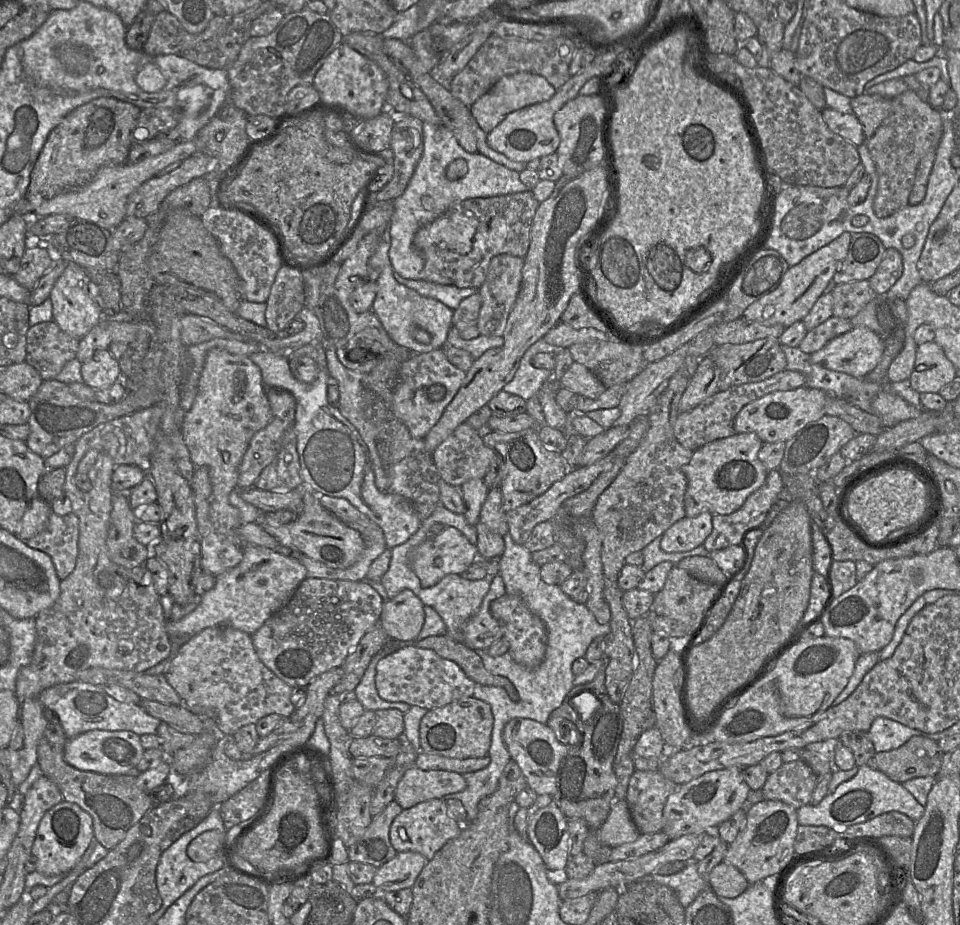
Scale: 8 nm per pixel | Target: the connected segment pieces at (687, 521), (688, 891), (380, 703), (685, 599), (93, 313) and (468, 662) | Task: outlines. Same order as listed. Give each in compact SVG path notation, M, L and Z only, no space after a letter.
M702 512L696 517L684 517L662 536L661 549L668 553L687 552L703 545L712 532L712 514Z
M694 859L685 861L688 862L687 866L678 873L672 875L652 873L642 878L652 879L671 888L684 908L688 907L699 893L708 887L707 882L698 873L698 861Z
M371 659L359 684L355 688L357 700L365 710L377 711L383 709L398 709L403 714L407 713L410 705L404 702L388 702L380 698L375 686L376 666L379 661Z
M674 565L667 576L664 587L655 594L650 613L680 622L688 635L703 623L707 611L718 599L718 588L717 585L694 578L685 570Z
M67 263L50 293L53 320L64 332L77 339L85 336L102 320L102 309L89 293L93 285L95 284L89 283L88 273L83 268Z
M445 633L429 636L416 641L416 646L434 651L440 657L455 662L468 678L476 684L502 687L512 701L519 701L519 695L509 679L488 672L478 653L468 648L461 641Z

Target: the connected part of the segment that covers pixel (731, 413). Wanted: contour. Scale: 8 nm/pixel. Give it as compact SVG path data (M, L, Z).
M785 369L760 382L741 384L725 391L718 391L694 409L679 413L674 425L674 435L684 448L691 451L696 451L712 441L733 436L736 434L734 419L745 405L772 392L793 390L805 386L805 381L802 373Z

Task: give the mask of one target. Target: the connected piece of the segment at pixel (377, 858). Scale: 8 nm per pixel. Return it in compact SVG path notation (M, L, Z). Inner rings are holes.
M393 800L382 812L373 816L362 837L347 848L349 862L371 864L379 868L395 857L397 851L390 843L389 832L394 818L402 810Z

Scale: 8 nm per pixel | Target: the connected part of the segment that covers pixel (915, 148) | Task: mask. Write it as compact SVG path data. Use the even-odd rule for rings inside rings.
M907 90L891 100L888 117L873 136L866 140L878 174L874 212L885 218L909 204L918 165L931 151L936 151L943 135L941 111L924 102L916 92Z

